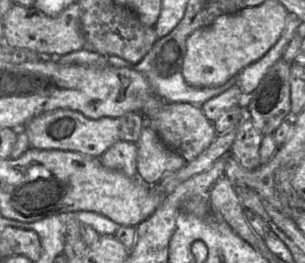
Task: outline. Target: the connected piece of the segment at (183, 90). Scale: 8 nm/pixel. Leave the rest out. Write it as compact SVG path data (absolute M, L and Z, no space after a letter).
M151 49L137 64L131 64L119 56L108 56L107 63L111 66L122 68L129 67L144 74L153 90L167 103L188 103L201 106L207 100L215 97L236 84L237 75L231 77L224 84L215 87L196 87L186 83L181 71L163 77L159 75L153 64L153 50Z

